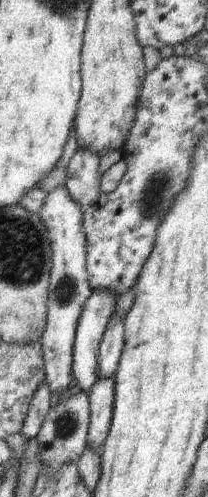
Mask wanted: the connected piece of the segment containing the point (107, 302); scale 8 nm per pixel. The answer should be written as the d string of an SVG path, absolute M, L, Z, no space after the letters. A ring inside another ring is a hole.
M99 289L99 291L92 291L91 297L87 299L77 328L75 331L75 340L72 348L72 377L75 377L77 385L81 387L82 391L89 392L89 389L99 379L99 363L98 350L101 344L101 339L107 331L107 325L116 312L116 303L118 296L107 289Z

